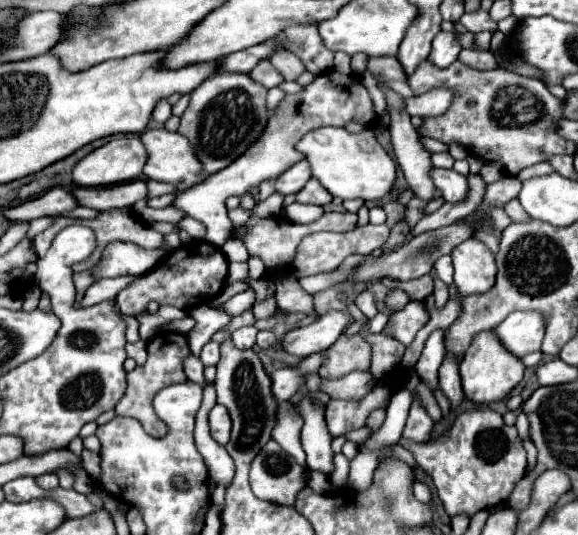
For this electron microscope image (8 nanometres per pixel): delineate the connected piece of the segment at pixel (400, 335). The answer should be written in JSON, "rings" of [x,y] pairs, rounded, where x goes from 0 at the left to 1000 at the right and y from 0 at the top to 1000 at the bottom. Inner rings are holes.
{"rings":[[[706,564],[702,576],[689,579],[689,583],[678,583],[675,587],[675,598],[668,606],[668,621],[685,632],[685,636],[696,639],[701,647],[708,647],[720,628],[720,621],[744,598],[740,583],[737,583],[737,572],[734,564]]]}

